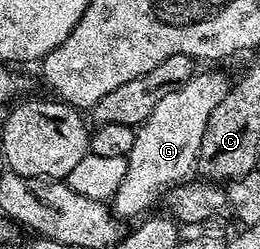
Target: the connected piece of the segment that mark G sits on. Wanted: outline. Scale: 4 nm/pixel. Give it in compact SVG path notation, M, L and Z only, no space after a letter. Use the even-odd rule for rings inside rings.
M197 72L157 103L157 108L136 129L133 148L126 157L125 180L121 180L121 188L117 188L113 199L114 213L120 219L146 215L157 194L182 183L190 175L187 173L196 169L201 136L205 136L213 108L221 104L228 89L229 82L221 75Z

